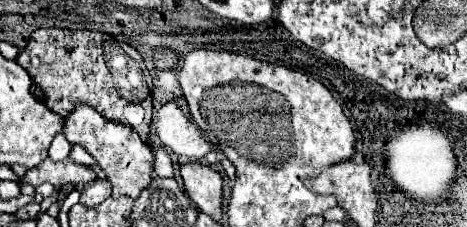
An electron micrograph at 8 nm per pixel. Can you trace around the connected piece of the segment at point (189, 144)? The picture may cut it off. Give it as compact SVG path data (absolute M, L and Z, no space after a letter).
M173 102L161 106L155 112L153 128L159 140L177 156L199 160L211 152L211 144L205 136L201 136L199 126L193 124Z

